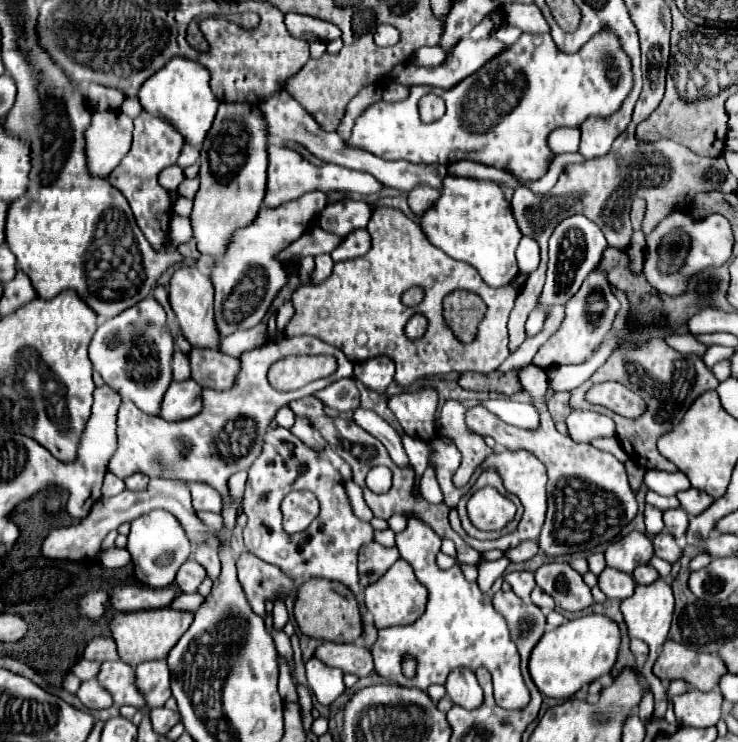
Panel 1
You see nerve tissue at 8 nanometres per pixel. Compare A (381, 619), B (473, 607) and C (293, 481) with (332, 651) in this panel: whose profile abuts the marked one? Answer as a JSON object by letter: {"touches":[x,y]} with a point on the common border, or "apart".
{"A":"apart","B":{"touches":[372,659]},"C":{"touches":[363,645]}}

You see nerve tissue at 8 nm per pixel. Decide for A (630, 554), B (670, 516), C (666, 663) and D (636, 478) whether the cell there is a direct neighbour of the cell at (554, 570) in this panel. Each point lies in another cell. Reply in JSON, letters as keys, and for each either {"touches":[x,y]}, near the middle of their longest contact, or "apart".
{"A":"apart","B":"apart","C":"apart","D":"apart"}

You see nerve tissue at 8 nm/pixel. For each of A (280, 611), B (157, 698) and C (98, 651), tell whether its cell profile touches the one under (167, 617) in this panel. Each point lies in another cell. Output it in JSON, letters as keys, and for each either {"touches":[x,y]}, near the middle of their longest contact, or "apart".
{"A":"apart","B":{"touches":[149,660]},"C":{"touches":[117,651]}}

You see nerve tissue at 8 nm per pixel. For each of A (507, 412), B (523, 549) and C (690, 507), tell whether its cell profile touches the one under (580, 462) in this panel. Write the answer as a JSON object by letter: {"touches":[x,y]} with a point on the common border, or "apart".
{"A":{"touches":[512,424]},"B":{"touches":[538,547]},"C":"apart"}

